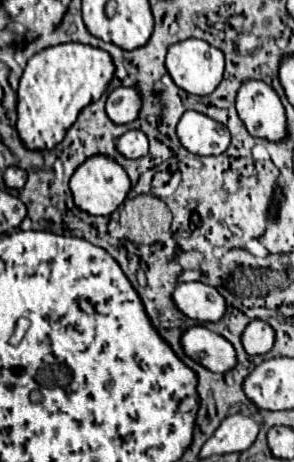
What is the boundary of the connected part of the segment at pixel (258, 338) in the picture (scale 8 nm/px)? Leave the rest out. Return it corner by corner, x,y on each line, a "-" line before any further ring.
253,320
251,324
247,324
241,342
247,354
267,354
273,346
275,340
275,332
273,328
269,328
269,324
261,322
261,320

